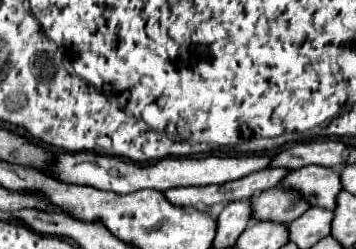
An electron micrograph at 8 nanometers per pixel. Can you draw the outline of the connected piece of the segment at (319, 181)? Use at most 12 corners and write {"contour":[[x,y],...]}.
{"contour":[[324,166],[288,172],[292,188],[310,206],[334,208],[340,176]]}

